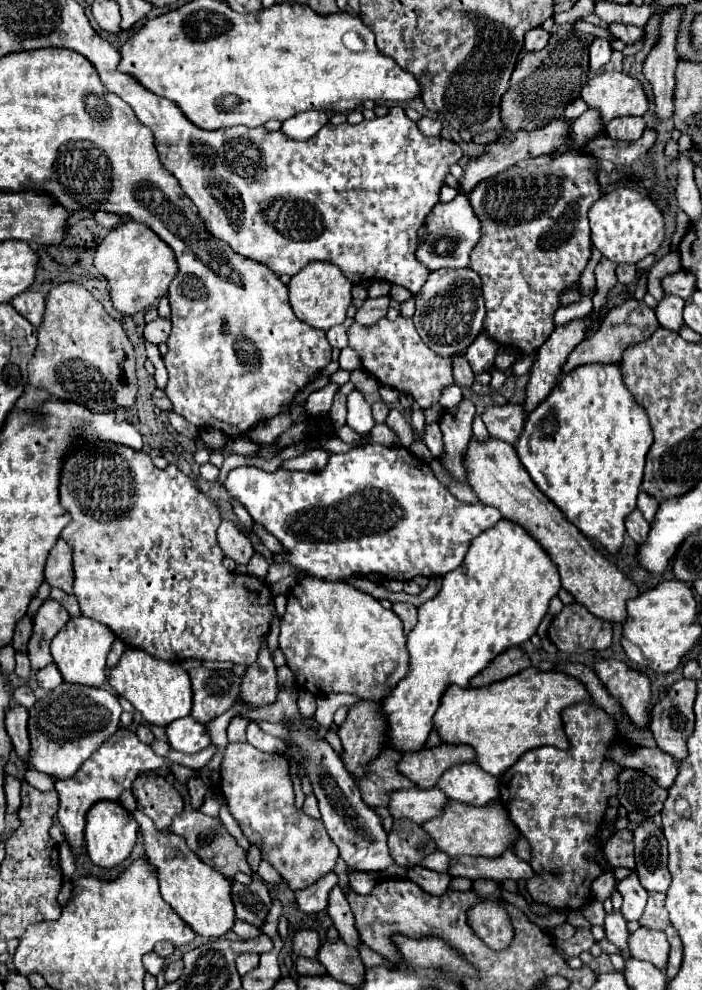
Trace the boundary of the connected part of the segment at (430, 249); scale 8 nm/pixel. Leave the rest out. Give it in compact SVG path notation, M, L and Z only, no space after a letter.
M458 194L452 202L436 204L434 210L426 216L426 236L418 240L416 258L428 266L430 272L440 268L466 268L468 266L468 254L476 246L480 238L480 220L472 212L472 206L466 196Z

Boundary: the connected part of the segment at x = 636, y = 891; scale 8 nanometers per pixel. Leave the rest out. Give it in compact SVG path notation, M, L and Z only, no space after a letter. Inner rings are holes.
M636 872L630 874L628 878L624 878L622 882L618 882L616 890L622 894L624 904L622 904L622 916L626 920L640 920L640 916L644 914L644 906L646 906L646 898L648 892L640 886Z

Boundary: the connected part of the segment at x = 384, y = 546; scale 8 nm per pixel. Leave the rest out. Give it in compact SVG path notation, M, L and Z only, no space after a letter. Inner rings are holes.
M368 444L368 446L362 446L362 448L354 448L348 454L330 454L328 464L322 470L318 470L318 472L296 472L296 470L288 472L288 470L280 468L280 470L268 474L268 472L264 472L260 468L254 468L254 466L240 466L240 468L230 470L228 478L224 480L224 488L226 488L226 492L234 500L238 500L248 510L248 514L252 516L254 522L262 524L270 534L274 534L282 542L282 546L286 548L286 554L276 554L274 556L276 562L290 562L298 570L302 570L302 572L306 572L306 574L310 574L314 578L326 578L326 580L342 580L344 576L382 574L386 578L406 582L406 580L412 580L414 576L428 576L428 578L432 578L432 576L444 576L444 574L448 574L450 570L454 570L454 568L458 568L462 564L464 554L466 554L470 542L478 534L482 534L486 528L494 526L502 518L500 510L496 510L492 506L486 506L482 502L478 502L478 504L464 504L464 502L456 500L452 496L452 492L448 490L448 486L442 484L436 478L434 470L426 462L416 460L414 456L410 456L406 452L406 448L402 448L402 446L398 446L398 448L386 448L386 446L380 446L380 444Z

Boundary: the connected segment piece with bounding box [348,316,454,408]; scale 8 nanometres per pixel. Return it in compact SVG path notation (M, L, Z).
M398 316L394 322L388 318L376 322L374 326L360 326L352 324L348 330L350 346L360 354L362 366L380 382L390 384L398 392L410 394L420 408L428 408L430 404L438 402L442 388L454 384L452 378L452 362L434 354L418 336L412 320Z

